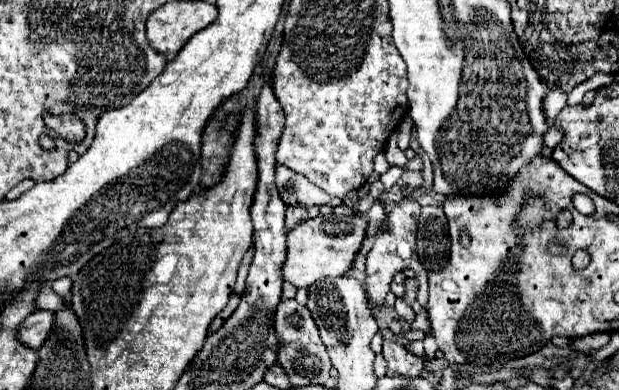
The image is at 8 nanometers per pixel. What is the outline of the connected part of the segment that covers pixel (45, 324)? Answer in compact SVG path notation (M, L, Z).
M33 311L17 327L19 343L31 349L39 349L39 345L43 345L43 339L47 339L47 331L51 331L51 323L53 323L53 311Z

